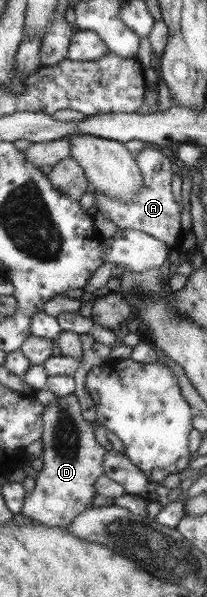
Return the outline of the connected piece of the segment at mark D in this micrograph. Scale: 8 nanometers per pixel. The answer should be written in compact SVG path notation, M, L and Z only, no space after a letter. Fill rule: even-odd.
M70 393L56 397L43 413L43 467L35 477L35 487L27 494L23 515L50 527L67 527L75 517L91 508L92 485L104 474L103 459L107 452L96 442L93 425L82 418L78 399Z

